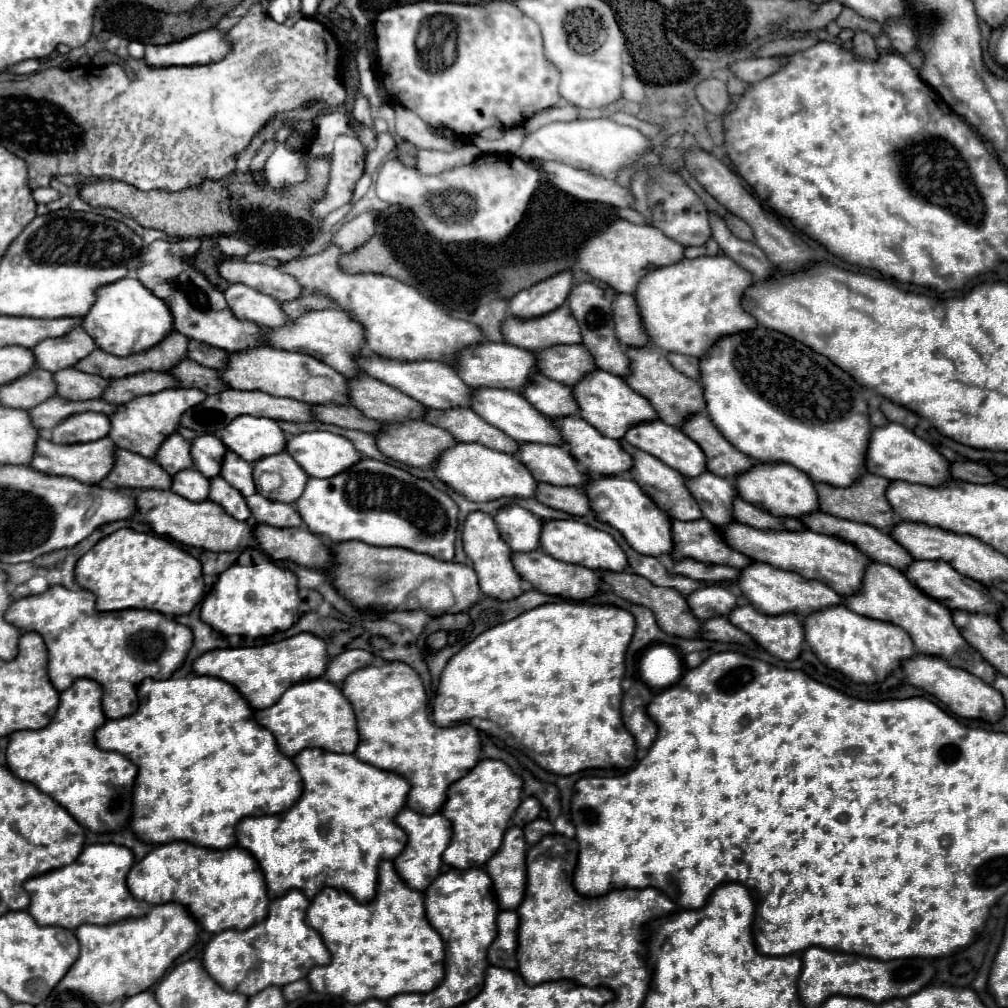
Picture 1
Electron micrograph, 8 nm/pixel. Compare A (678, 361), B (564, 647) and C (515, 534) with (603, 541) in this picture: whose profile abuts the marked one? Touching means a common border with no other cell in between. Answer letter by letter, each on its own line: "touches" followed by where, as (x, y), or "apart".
A: apart
B: apart
C: touches (539, 534)

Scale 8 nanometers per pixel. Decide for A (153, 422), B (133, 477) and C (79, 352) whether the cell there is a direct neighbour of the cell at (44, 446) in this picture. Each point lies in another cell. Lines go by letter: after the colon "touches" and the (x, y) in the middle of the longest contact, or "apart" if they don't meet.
A: touches (112, 441)
B: touches (112, 464)
C: apart

